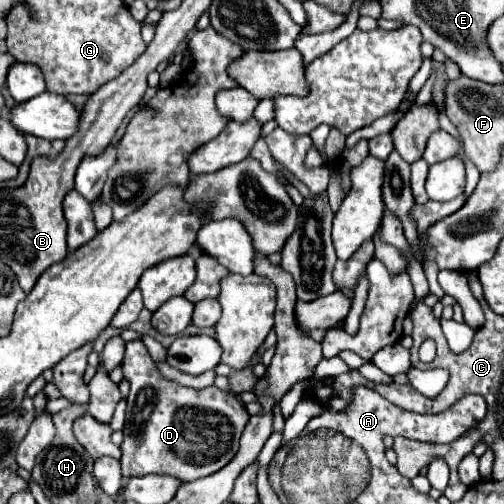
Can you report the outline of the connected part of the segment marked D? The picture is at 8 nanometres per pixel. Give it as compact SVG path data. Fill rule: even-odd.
M142 341L126 343L122 373L130 383L120 459L126 479L164 473L182 481L194 481L220 471L234 459L240 447L240 435L250 419L234 395L214 385L190 389L164 379Z

